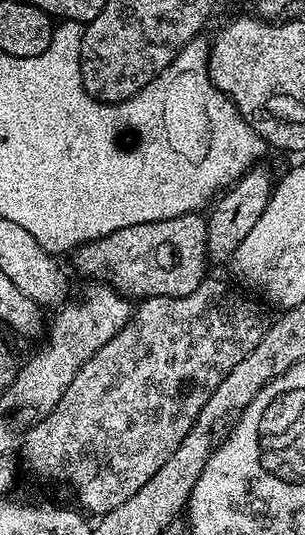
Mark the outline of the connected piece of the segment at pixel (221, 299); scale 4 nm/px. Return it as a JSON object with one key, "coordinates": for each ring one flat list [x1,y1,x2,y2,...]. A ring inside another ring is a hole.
{"coordinates":[[206,279,199,283,199,287,195,287,195,291,191,291,191,295,183,295,182,297,147,297,140,302,141,305,132,310,129,321,120,329,117,334,104,345,94,357,85,363,82,369,75,375,75,379,71,380,71,385,63,392,63,397,56,403,54,409,41,422,35,423,25,437,19,450,20,460,23,462,24,468,30,469,37,477,50,477,53,481,66,481,73,488,73,493,77,496,77,501,82,510,86,514,102,515,111,512,115,507,119,507,135,495,137,491,157,471,162,467,163,463,170,459,175,453,175,449,179,447,179,443,183,442,183,437,191,430,192,424,196,421,199,411,203,411,204,404,210,399,212,393,219,383,222,383,228,373,237,363,250,355,251,351,256,349,256,345,261,339,267,328,267,321,261,318,261,313,257,310,258,302,256,300,248,301,244,297,246,294,240,288,232,289,225,281,212,281],[113,369,117,372,118,381,113,385]]}

